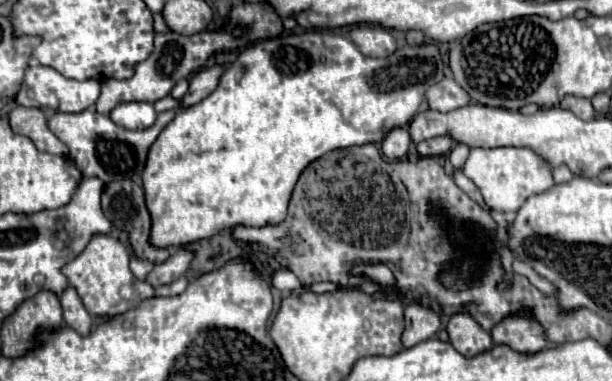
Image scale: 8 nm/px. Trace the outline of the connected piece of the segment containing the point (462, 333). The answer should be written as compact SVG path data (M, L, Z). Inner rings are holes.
M454 314L448 322L448 334L450 344L466 358L478 356L482 352L488 352L494 348L494 342L488 332L484 332L472 316L468 314Z

